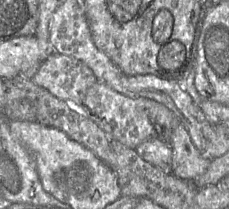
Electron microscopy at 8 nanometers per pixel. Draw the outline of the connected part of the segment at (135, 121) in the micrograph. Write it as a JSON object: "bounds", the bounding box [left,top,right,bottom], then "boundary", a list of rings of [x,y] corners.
{"bounds":[32,52,181,149],"boundary":[[[53,52],[41,63],[32,81],[75,107],[129,148],[136,149],[139,144],[151,138],[158,138],[169,144],[175,128],[181,123],[165,105],[149,98],[134,98],[113,90],[101,82],[84,62],[67,55]]]}

